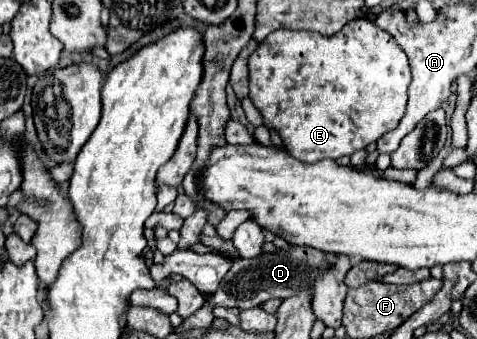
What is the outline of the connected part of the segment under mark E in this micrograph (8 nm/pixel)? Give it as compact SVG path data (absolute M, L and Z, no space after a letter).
M373 18L351 20L335 36L321 36L317 32L277 30L277 32L271 32L263 42L259 42L257 50L249 56L249 98L261 110L261 114L265 118L265 126L267 128L275 128L279 132L283 144L285 144L285 148L291 152L291 156L295 156L301 162L317 162L317 160L323 160L323 158L337 160L337 158L341 158L345 154L351 156L353 152L363 150L371 142L377 142L385 132L393 130L399 124L399 120L403 118L405 104L407 104L407 86L409 86L409 82L411 82L411 72L409 72L409 60L407 60L405 52L393 40L393 36L387 36L385 30L377 28Z

